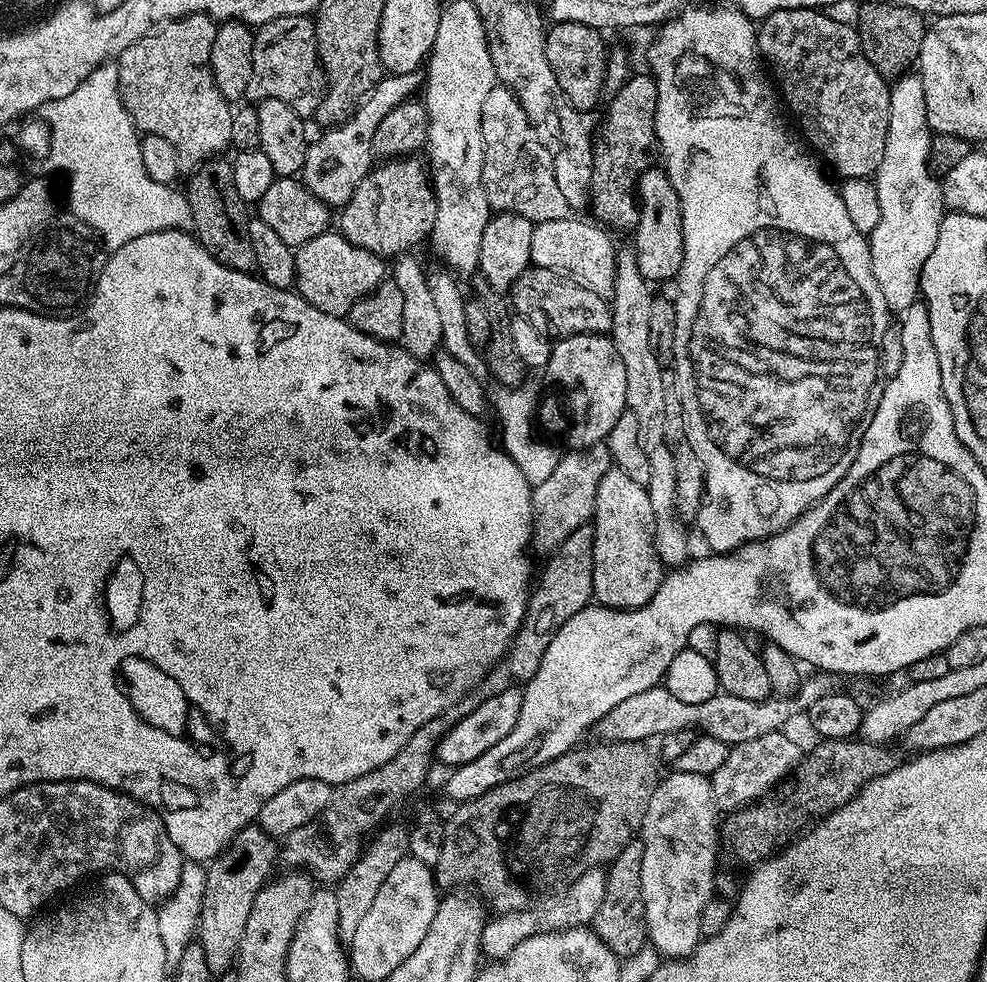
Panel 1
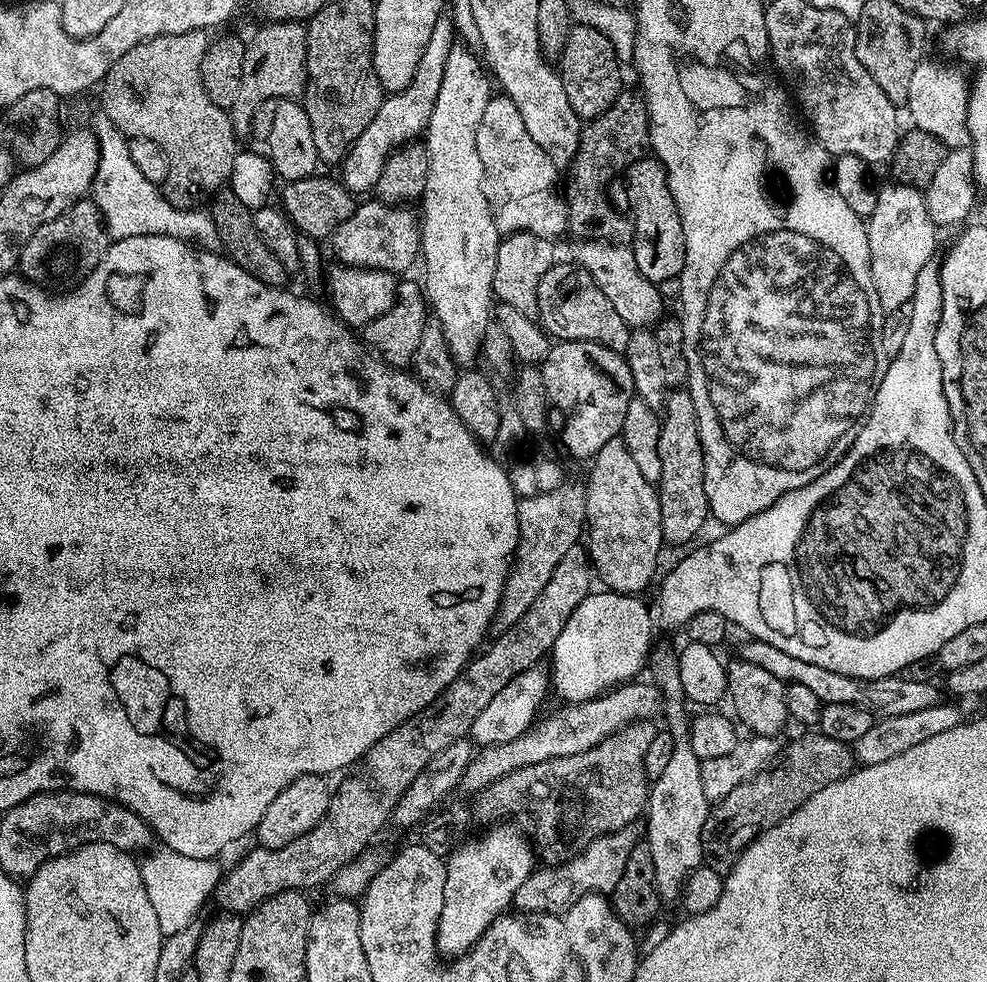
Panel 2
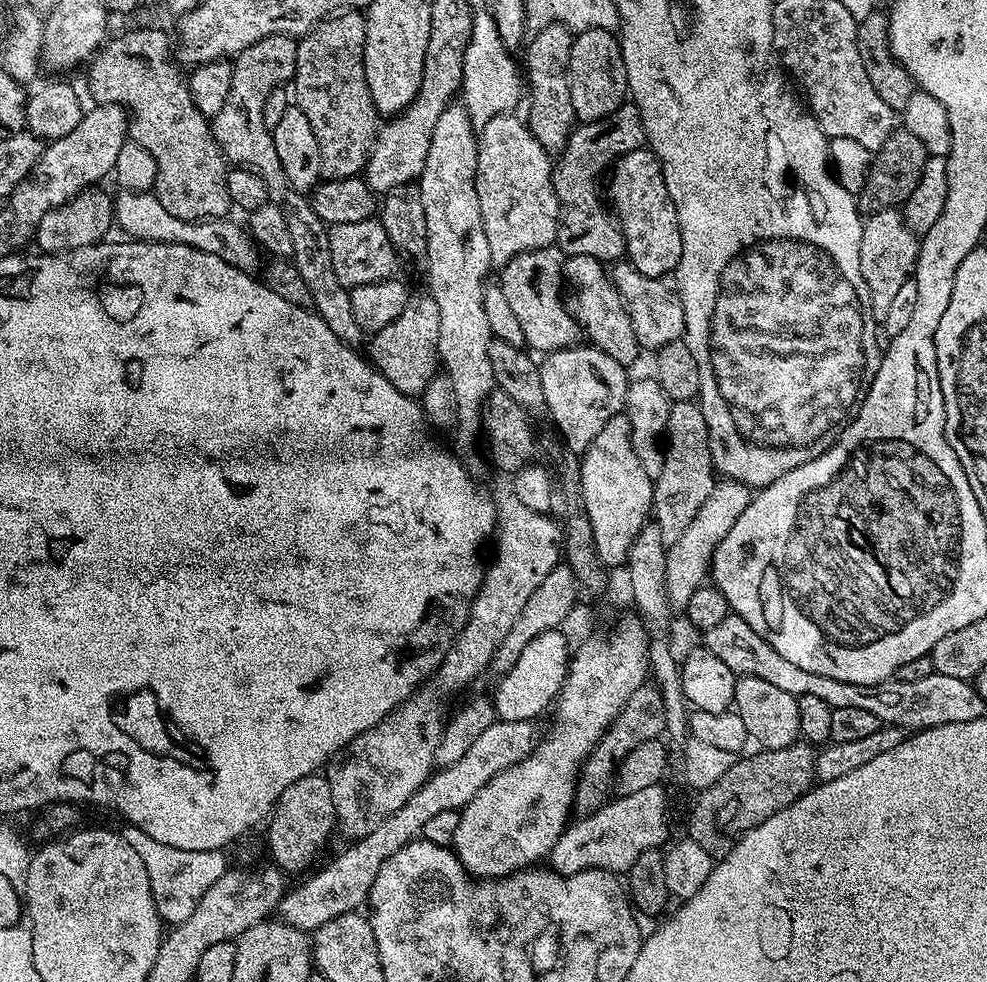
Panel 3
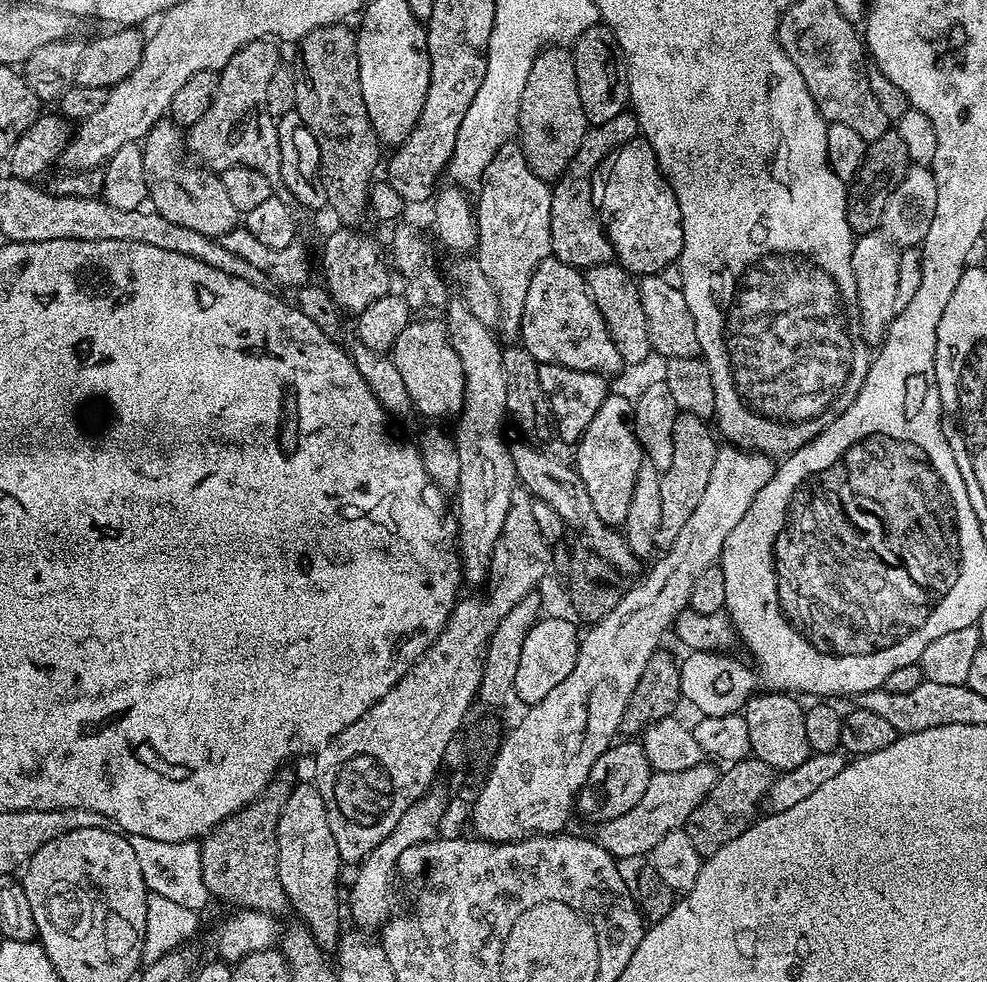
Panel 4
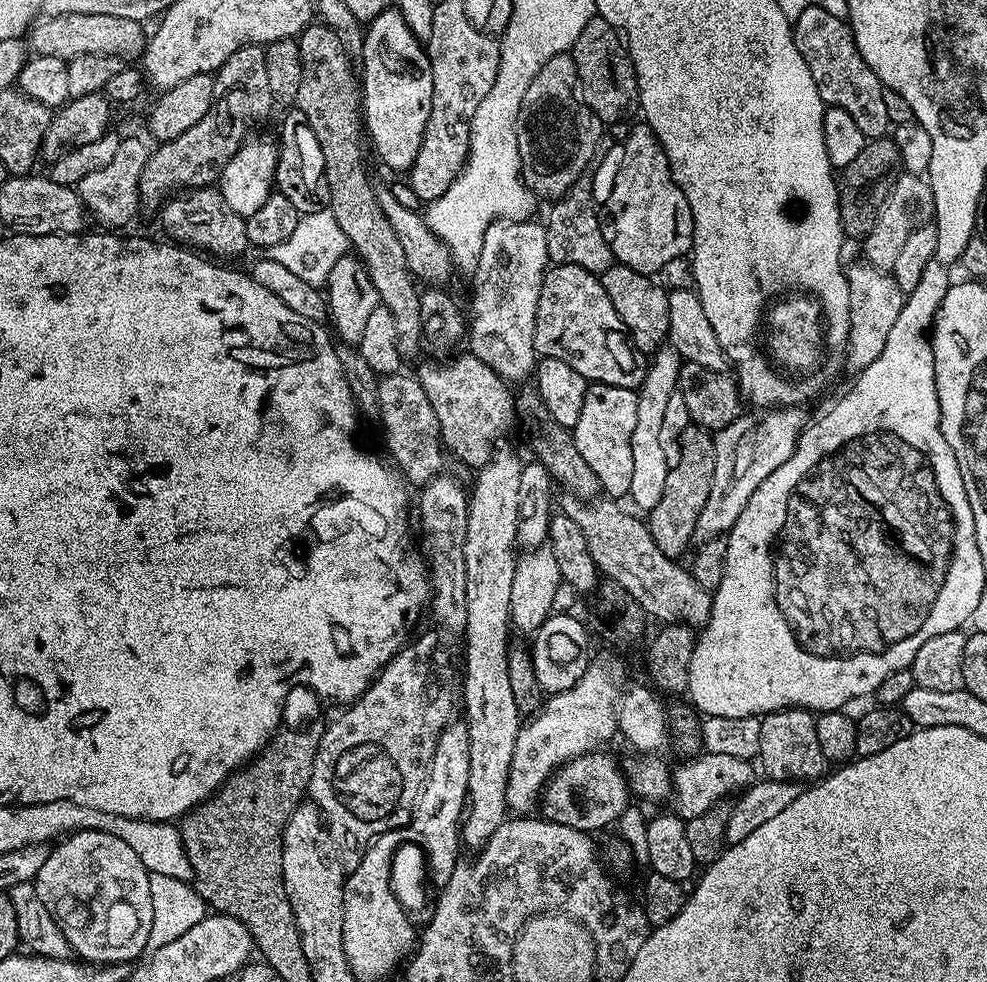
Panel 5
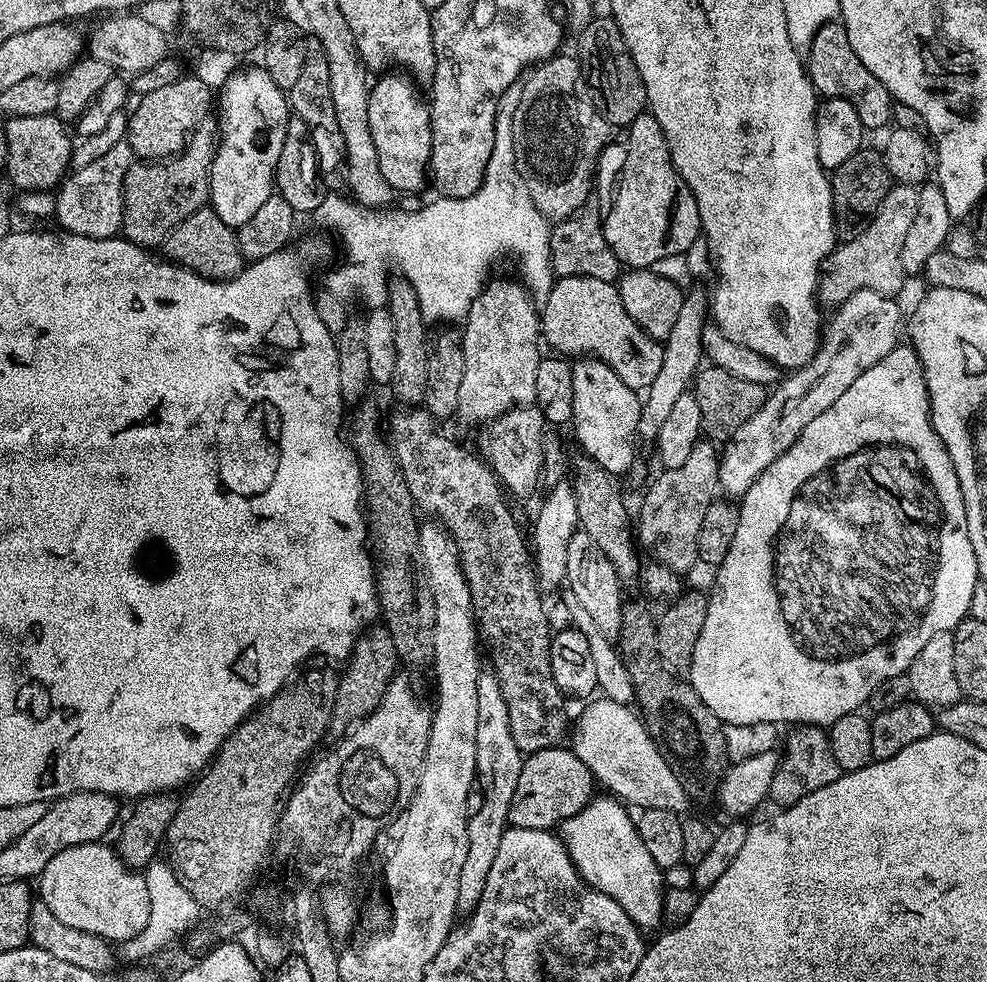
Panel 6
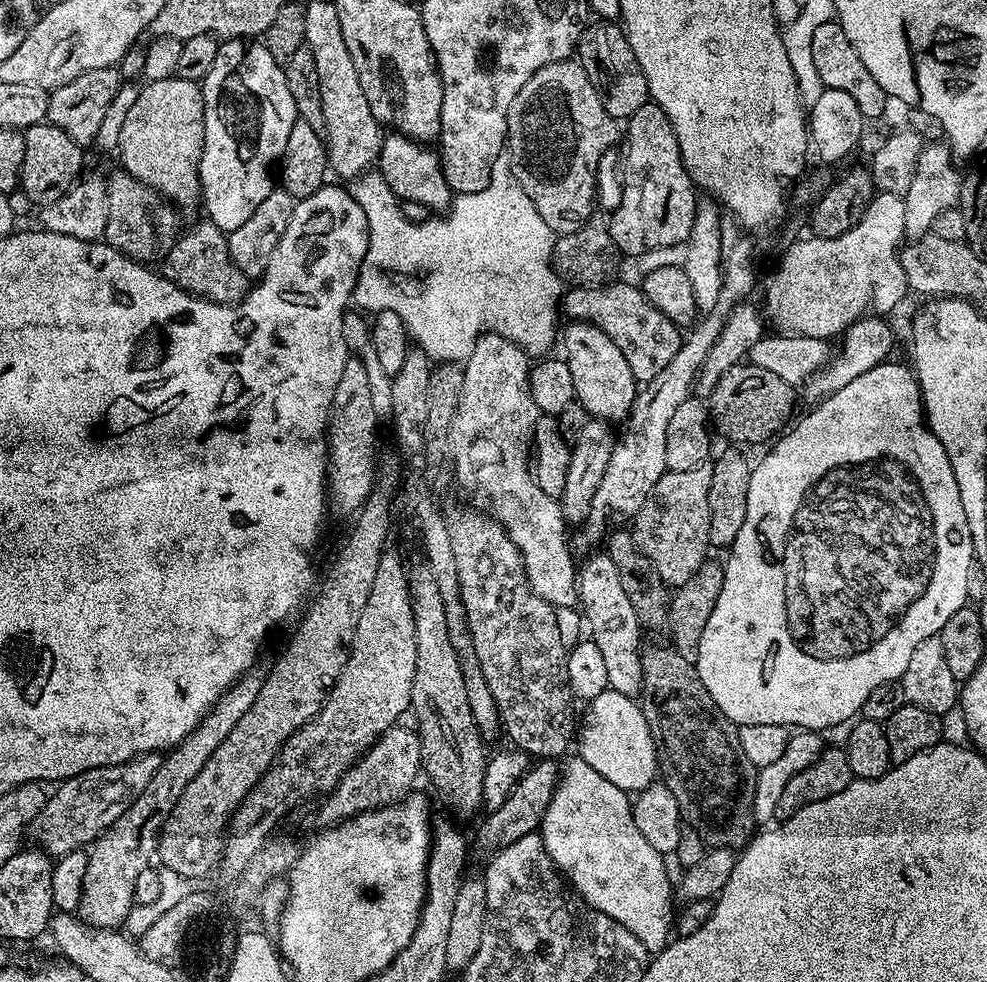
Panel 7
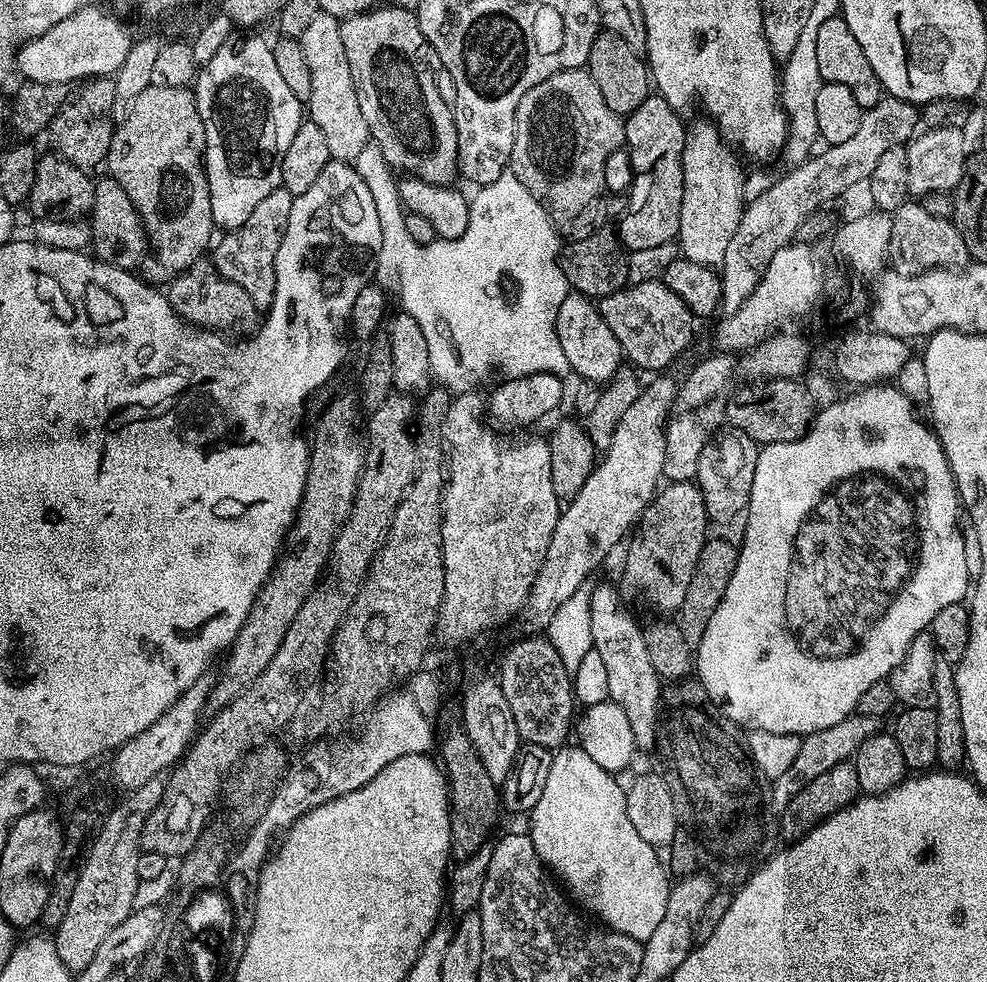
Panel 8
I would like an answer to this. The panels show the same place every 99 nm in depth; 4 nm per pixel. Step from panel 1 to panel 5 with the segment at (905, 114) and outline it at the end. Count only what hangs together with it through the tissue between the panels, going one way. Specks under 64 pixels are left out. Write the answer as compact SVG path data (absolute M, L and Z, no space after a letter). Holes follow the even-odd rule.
M859 262L848 264L846 275L850 290L850 320L848 334L848 355L846 357L847 371L859 374L878 354L882 354L882 346L886 346L886 338L898 318L904 305L906 293L900 289L891 271L875 268L873 264Z

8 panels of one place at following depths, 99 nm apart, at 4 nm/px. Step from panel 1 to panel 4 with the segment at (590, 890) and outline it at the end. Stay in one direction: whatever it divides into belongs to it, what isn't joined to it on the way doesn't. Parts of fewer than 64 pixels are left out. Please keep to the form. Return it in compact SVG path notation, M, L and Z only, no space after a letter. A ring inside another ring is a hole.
M712 762L690 766L690 770L681 772L653 772L650 786L646 786L646 794L642 794L642 799L632 809L626 810L626 814L621 814L610 822L595 825L596 843L617 858L647 857L654 850L654 846L658 846L658 842L666 838L666 834L683 829L687 825L690 814L694 814L702 798L706 798L706 794L714 786L717 775L717 765Z

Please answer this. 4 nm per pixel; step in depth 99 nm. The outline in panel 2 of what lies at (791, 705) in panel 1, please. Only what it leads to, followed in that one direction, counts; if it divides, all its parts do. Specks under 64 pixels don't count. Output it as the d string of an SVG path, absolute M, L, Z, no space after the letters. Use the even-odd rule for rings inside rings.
M640 682L621 684L592 700L583 700L580 704L567 703L560 706L564 708L558 709L549 720L540 720L513 741L481 747L466 766L462 781L463 790L478 794L482 789L489 788L495 780L514 770L531 764L541 764L550 758L582 754L617 732L619 728L625 728L638 720L652 720L656 707L661 707L662 704L660 690L651 682L636 683Z

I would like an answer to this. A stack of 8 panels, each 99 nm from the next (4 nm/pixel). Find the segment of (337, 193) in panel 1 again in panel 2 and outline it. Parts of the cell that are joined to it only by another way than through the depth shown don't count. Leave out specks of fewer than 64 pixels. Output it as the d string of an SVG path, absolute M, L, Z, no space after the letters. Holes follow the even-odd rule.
M442 18L438 22L434 22L434 30L430 30L430 42L426 42L426 50L422 54L422 58L418 58L414 78L410 78L410 82L401 92L385 95L384 101L378 106L378 114L374 114L374 118L370 118L370 126L366 126L366 130L362 130L362 134L358 134L358 138L352 143L348 153L344 155L343 161L338 168L338 171L340 171L338 176L345 188L351 193L371 193L378 182L378 174L382 174L382 166L386 162L388 155L395 148L399 148L400 145L415 141L425 135L430 122L430 114L438 96L438 89L442 86L442 70L446 70L446 58L450 58L450 50L454 46L452 36L454 37L454 24L451 19Z

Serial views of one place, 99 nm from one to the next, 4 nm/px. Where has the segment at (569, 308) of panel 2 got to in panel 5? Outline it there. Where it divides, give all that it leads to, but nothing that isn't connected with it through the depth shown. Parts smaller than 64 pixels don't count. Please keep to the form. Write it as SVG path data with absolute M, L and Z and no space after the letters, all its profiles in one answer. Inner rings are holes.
M612 263L606 271L599 273L602 286L606 294L610 294L610 302L614 302L614 310L624 324L632 347L637 353L655 353L668 339L668 322L670 308L668 306L668 292L655 284L651 275L630 270L624 264Z

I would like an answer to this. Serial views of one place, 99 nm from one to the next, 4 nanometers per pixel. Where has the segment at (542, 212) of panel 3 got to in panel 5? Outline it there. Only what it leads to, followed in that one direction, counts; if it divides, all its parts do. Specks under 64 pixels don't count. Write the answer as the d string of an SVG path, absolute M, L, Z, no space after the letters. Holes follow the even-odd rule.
M529 218L527 220L495 220L482 238L482 250L476 255L476 263L474 265L474 273L476 277L472 280L472 313L466 316L466 343L468 342L471 355L477 356L480 361L486 366L490 366L496 371L497 376L505 382L524 382L533 375L536 361L538 359L536 354L536 347L534 346L534 322L538 314L538 294L542 294L542 282L544 281L544 274L550 267L548 259L548 247L546 246L546 230L544 224L538 222L535 224L535 219Z

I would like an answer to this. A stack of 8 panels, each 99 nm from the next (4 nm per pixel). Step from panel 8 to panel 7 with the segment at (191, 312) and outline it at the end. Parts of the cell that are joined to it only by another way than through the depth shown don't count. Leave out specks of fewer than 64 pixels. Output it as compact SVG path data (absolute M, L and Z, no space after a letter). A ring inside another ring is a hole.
M207 218L201 220L201 224L194 225L189 232L184 230L177 235L176 244L165 254L162 261L162 274L167 280L174 282L177 288L190 293L191 296L199 296L201 300L213 300L216 304L238 304L248 294L250 277L242 274L238 266L234 266L225 232L218 226L214 226L211 220Z

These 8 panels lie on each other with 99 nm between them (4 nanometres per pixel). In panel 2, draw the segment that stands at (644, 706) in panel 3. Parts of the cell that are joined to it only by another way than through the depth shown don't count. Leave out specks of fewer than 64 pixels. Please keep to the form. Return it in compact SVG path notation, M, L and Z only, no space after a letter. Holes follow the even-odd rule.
M638 720L625 728L619 728L617 732L582 754L550 758L541 764L531 764L514 770L495 780L489 788L482 789L475 797L476 805L473 806L472 812L484 826L488 826L501 818L511 817L508 816L511 812L520 812L525 808L532 815L532 828L536 831L534 844L539 855L541 852L548 862L563 862L569 856L575 856L594 838L629 827L639 816L641 819L645 815L650 781L644 763L646 750L650 750L650 742L654 742L658 731L657 725L654 725L652 720Z

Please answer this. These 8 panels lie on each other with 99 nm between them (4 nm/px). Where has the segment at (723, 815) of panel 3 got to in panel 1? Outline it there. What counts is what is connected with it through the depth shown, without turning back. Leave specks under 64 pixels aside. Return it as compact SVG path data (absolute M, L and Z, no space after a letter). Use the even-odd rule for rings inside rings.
M863 738L826 740L817 745L779 787L743 808L729 811L725 820L723 817L718 840L723 851L725 848L738 863L755 866L767 860L785 844L792 843L817 818L827 816L834 808L841 808L874 777L888 774L900 763L892 747L867 743Z

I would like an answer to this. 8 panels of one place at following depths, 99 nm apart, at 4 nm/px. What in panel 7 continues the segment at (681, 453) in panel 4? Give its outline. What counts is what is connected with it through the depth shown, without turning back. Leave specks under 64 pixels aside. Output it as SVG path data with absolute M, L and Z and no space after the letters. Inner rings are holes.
M708 462L690 470L664 472L631 521L630 531L638 550L650 558L654 570L669 586L690 582L709 559L711 477L712 466Z

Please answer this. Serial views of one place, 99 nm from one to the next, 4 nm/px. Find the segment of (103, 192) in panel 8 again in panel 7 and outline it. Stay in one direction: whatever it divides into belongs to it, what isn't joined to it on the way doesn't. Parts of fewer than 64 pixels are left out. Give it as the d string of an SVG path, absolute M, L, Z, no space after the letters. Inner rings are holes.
M119 166L113 168L113 172L104 180L106 186L106 230L103 239L111 248L126 254L131 260L163 261L165 254L176 244L177 235L182 228L179 218L176 217L178 215L177 209L150 186L138 182L138 178L134 178L125 168Z

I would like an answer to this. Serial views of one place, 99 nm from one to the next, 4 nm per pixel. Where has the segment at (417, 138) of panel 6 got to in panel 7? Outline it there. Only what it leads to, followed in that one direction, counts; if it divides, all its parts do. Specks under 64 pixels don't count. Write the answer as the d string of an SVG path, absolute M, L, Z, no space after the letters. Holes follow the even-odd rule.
M392 130L380 141L380 158L378 171L380 177L390 186L390 190L396 195L397 200L403 202L420 202L431 209L433 213L440 214L451 205L454 199L452 188L446 182L444 166L440 162L439 155L432 152L431 147L425 146L421 141L412 140L409 136L401 136L399 132Z

